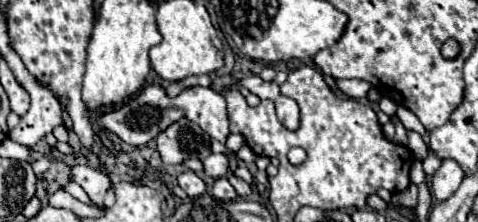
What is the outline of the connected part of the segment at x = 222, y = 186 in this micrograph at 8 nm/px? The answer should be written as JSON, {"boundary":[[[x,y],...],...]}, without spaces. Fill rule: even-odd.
{"boundary":[[[228,177],[216,179],[216,183],[214,183],[214,187],[212,187],[212,195],[214,195],[214,199],[218,199],[218,201],[234,201],[234,199],[238,197],[238,193],[236,193],[234,187],[230,185]]]}

